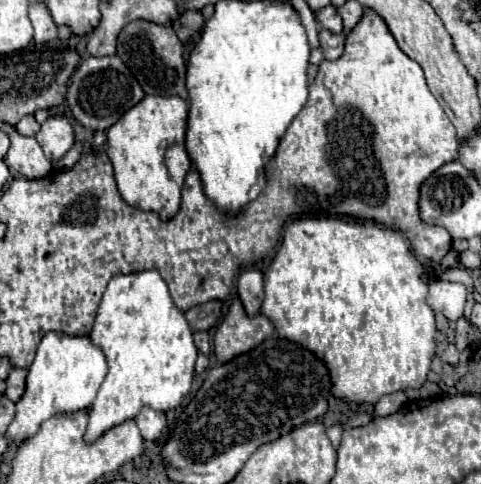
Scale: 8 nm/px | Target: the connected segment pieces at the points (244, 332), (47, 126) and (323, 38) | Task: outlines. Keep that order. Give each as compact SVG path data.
M234 297L228 315L214 333L214 353L220 363L250 351L274 333L274 325L262 313L248 315L242 301Z
M52 115L46 123L42 123L42 129L36 135L38 145L42 147L44 155L56 163L58 159L62 159L68 149L74 143L74 125L72 119L60 117L60 115Z
M328 29L320 31L320 45L324 49L326 59L340 59L344 53L344 43L346 43L346 33L334 35Z

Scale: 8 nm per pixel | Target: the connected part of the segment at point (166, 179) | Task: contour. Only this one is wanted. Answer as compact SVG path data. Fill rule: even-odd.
M146 95L108 129L106 153L114 165L118 191L128 205L142 211L156 211L160 219L176 215L180 209L180 189L192 167L192 159L186 151L186 125L188 103L184 99ZM162 141L166 141L166 151L160 149Z

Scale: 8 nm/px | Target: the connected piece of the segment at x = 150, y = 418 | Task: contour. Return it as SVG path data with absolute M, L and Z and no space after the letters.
M142 407L142 411L136 415L136 425L144 439L158 439L166 427L166 415L162 411L154 411L150 407Z

